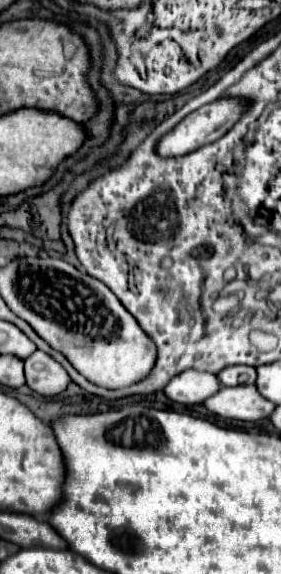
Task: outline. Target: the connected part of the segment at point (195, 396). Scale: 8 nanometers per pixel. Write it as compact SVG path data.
M189 369L189 371L183 371L181 375L177 375L165 387L165 395L175 403L197 405L197 403L203 403L205 399L209 399L209 395L215 395L219 389L221 389L221 383L217 383L215 375Z

